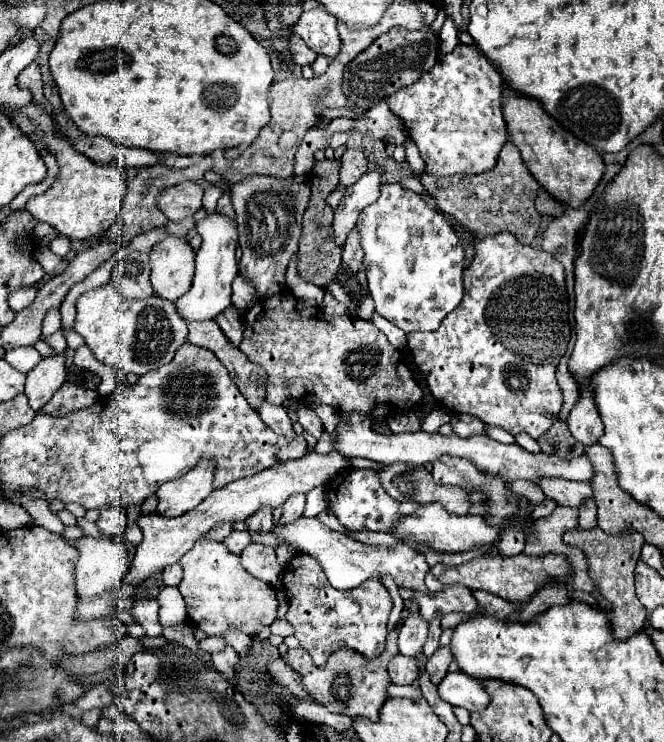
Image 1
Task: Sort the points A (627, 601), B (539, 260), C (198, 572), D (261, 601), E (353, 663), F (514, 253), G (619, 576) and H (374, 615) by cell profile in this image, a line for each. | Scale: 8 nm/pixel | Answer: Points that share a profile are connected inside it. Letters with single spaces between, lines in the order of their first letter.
A G
B F
C D
E
H

